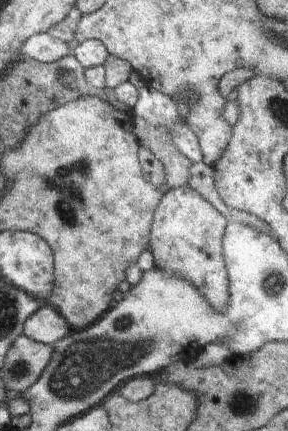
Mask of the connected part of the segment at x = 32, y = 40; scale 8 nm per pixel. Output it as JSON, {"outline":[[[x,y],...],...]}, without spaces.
{"outline":[[[49,32],[35,34],[25,41],[18,58],[34,59],[40,62],[56,62],[73,54],[67,42],[54,38]]]}

